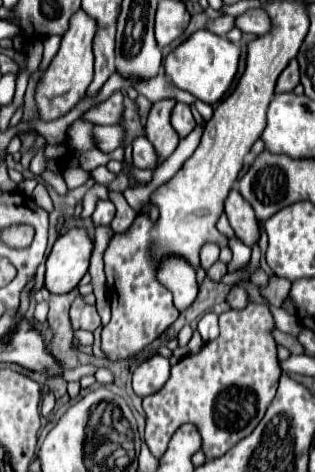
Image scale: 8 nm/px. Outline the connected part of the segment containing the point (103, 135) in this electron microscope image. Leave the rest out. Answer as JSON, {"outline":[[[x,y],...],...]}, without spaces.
{"outline":[[[95,126],[93,138],[95,138],[95,146],[99,150],[113,152],[115,148],[123,146],[125,130],[123,130],[123,126]]]}

